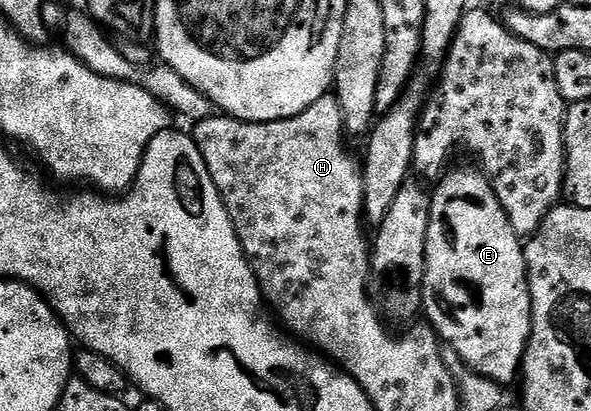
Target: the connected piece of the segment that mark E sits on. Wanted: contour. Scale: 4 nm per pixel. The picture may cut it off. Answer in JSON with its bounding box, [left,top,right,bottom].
[422,169,531,387]

